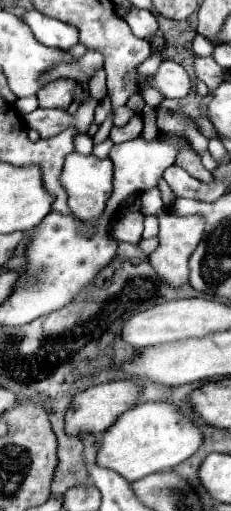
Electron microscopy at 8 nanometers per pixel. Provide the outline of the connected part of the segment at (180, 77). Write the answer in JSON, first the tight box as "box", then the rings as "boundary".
{"box":[135,60,193,98],"boundary":[[[163,60],[157,74],[151,78],[139,78],[137,74],[135,74],[135,78],[139,82],[143,82],[143,80],[151,82],[155,88],[159,88],[165,94],[165,98],[171,98],[171,96],[173,98],[185,98],[193,88],[191,78],[183,70],[183,66],[173,62],[173,60]]]}

